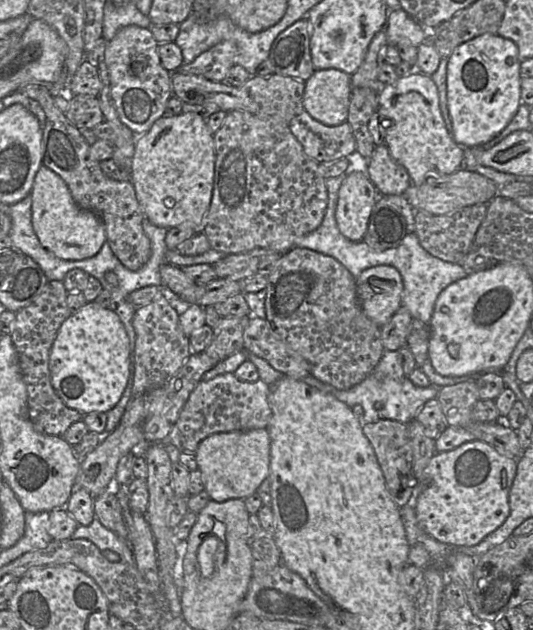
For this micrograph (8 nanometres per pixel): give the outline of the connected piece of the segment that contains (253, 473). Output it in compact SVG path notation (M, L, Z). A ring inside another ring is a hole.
M267 428L211 434L201 441L195 455L205 490L217 502L251 496L270 474L270 436Z

